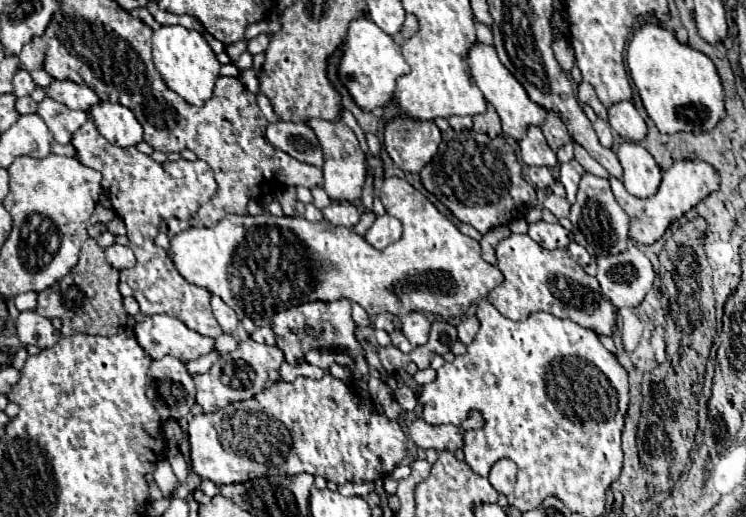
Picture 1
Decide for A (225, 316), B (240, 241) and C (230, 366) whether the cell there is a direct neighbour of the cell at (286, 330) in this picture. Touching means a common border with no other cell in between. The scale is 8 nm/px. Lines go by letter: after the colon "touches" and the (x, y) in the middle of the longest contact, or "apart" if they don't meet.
A: apart
B: touches (309, 302)
C: touches (281, 351)

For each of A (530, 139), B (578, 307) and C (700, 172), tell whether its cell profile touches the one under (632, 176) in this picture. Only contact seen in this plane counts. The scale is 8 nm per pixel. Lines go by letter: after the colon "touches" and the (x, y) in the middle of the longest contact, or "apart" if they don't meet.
A: apart
B: apart
C: touches (639, 196)

